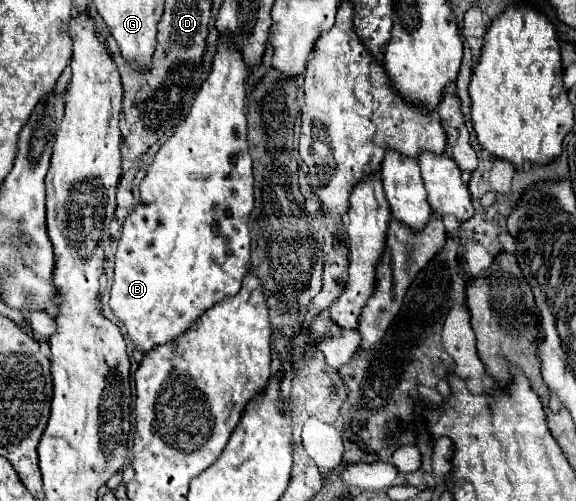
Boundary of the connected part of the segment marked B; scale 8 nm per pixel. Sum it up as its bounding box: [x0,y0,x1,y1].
[110,35,254,353]

